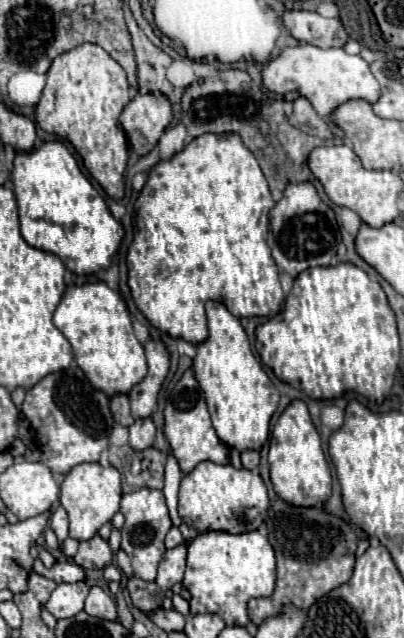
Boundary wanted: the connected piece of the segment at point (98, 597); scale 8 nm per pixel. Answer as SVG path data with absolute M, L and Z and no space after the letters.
M97 586L91 588L91 592L85 600L85 612L89 612L89 616L97 616L101 620L117 620L117 610L115 610L113 598Z

